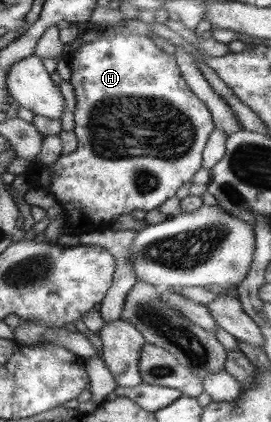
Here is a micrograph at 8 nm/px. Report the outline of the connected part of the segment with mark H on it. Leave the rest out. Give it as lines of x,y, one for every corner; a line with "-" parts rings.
105,33
84,43
68,59
69,82
76,102
73,131
77,147
50,165
30,162
24,172
32,187
45,191
66,212
64,226
73,234
102,231
120,214
129,214
132,210
149,211
172,198
182,184
190,183
192,174
200,168
202,148
214,128
211,111
187,85
174,58
158,48
138,50
152,48
147,36

